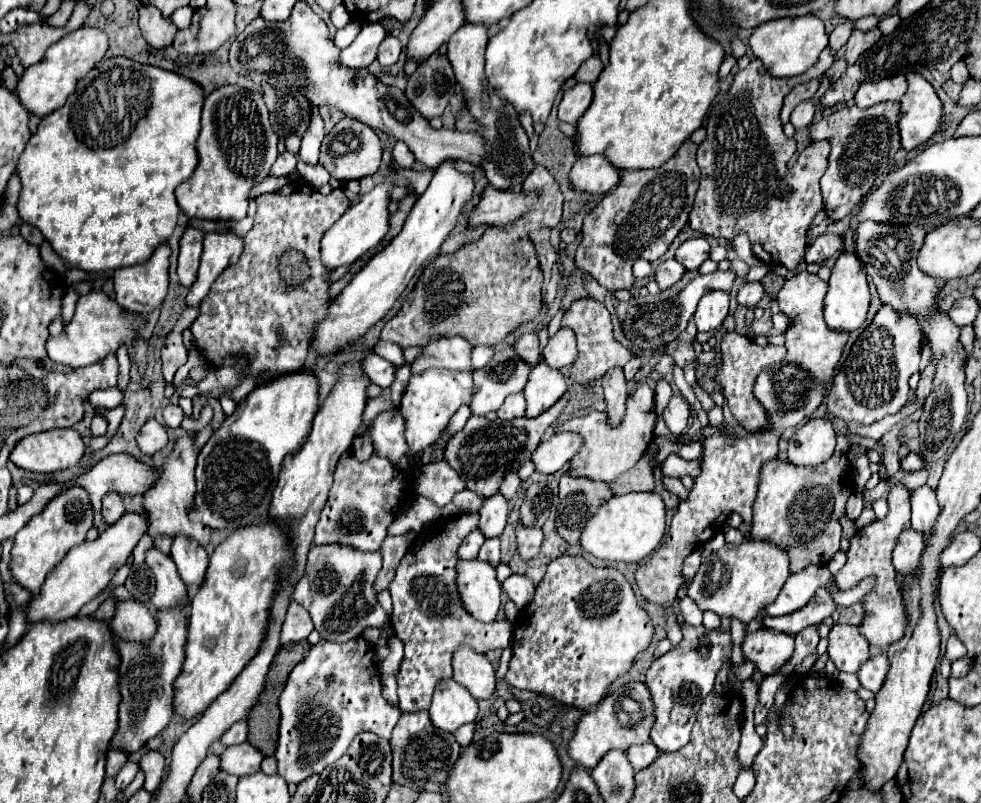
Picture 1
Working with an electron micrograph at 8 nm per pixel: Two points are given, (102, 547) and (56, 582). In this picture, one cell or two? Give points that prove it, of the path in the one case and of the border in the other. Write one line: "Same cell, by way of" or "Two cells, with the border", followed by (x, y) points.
Same cell, by way of (78, 563)

